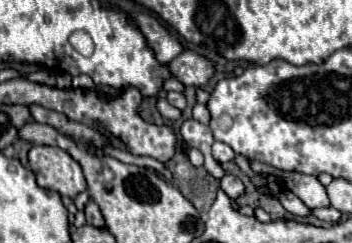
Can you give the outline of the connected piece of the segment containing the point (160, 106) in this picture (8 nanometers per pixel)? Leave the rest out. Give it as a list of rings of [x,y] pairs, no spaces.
[[[159,97],[159,99],[157,99],[157,111],[159,111],[161,117],[165,117],[165,119],[181,119],[181,111],[175,109],[173,105],[169,105],[165,97]]]

